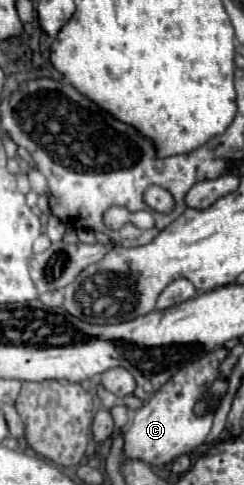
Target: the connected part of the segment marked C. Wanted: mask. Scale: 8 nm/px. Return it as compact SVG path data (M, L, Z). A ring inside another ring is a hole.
M218 348L206 358L200 358L198 362L182 368L174 378L170 378L170 382L166 382L166 386L162 386L162 390L158 390L158 394L154 394L146 402L146 406L136 410L132 426L128 426L124 432L126 458L142 460L152 466L164 466L178 456L192 452L206 440L212 428L214 412L210 410L206 416L196 416L194 406L198 400L208 400L208 388L218 376L222 376L218 372L218 366L226 358L226 354L228 350Z

